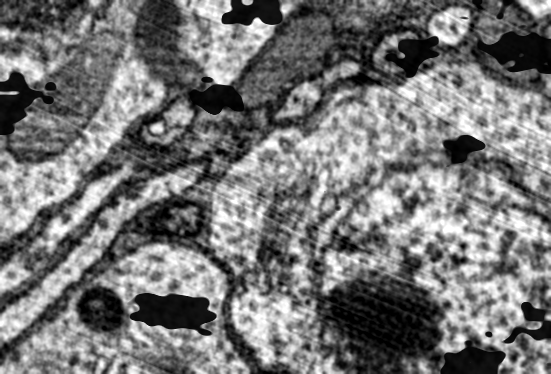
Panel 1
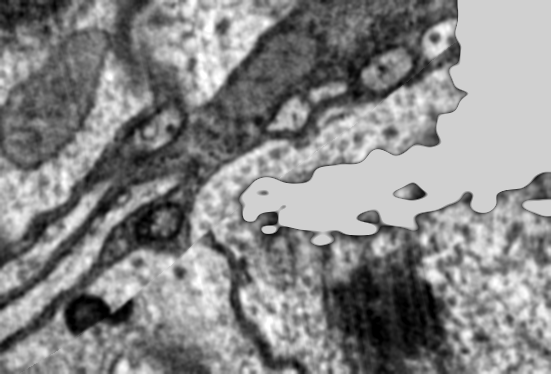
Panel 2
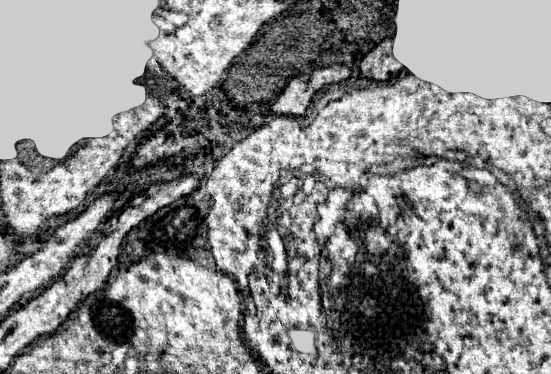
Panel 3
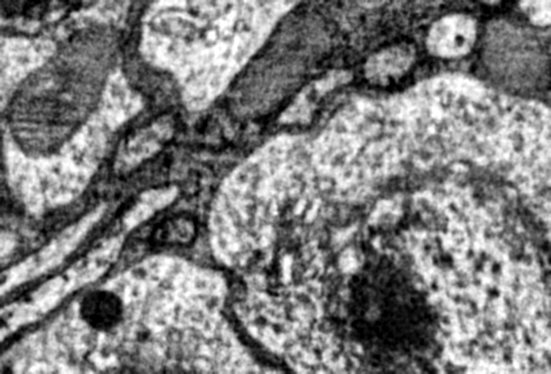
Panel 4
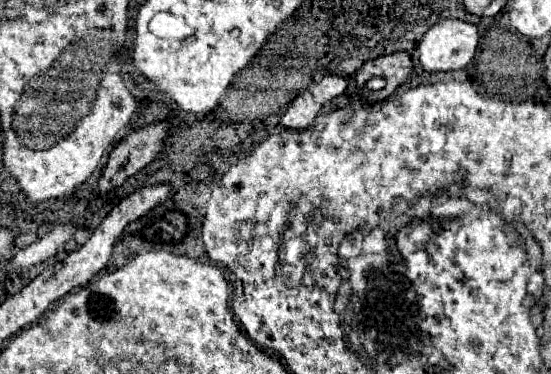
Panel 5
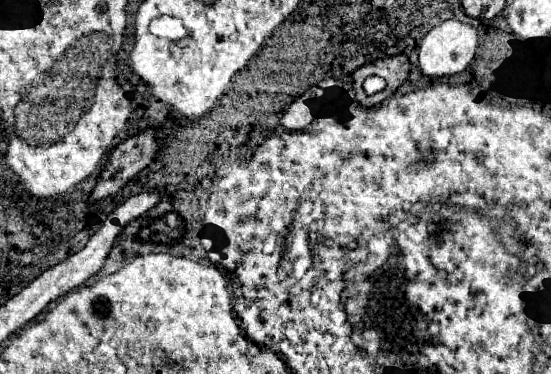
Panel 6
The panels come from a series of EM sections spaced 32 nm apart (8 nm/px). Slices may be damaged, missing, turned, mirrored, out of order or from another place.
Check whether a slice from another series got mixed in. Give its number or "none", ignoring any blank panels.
none

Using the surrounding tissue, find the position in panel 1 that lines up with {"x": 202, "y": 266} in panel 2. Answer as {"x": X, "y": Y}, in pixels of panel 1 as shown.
{"x": 199, "y": 279}

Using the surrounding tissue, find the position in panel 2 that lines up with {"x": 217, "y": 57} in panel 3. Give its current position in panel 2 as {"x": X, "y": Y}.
{"x": 219, "y": 70}

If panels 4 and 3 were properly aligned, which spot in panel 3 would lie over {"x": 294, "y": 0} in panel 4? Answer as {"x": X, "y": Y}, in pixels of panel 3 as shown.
{"x": 283, "y": 1}

